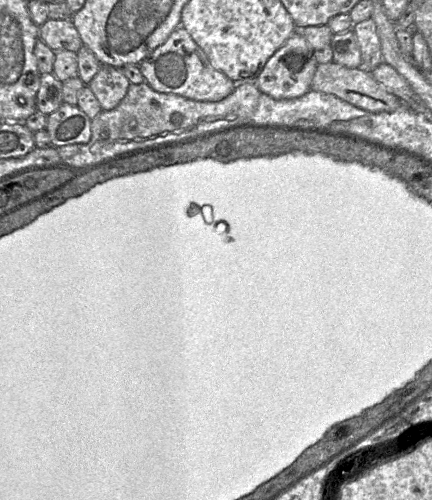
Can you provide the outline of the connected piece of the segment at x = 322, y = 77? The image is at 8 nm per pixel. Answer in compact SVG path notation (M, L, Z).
M334 61L317 65L312 79L311 89L333 94L369 112L394 111L403 104L395 94L389 92L378 83L371 72L362 67L348 68Z

